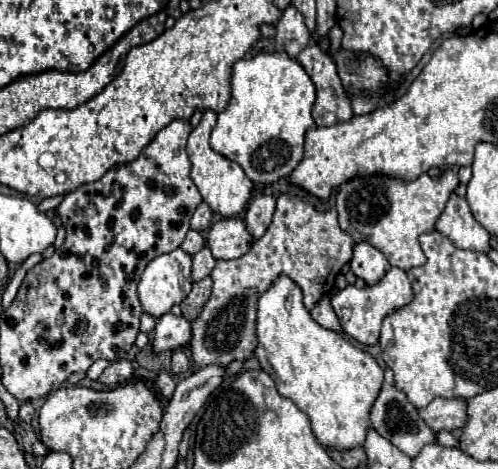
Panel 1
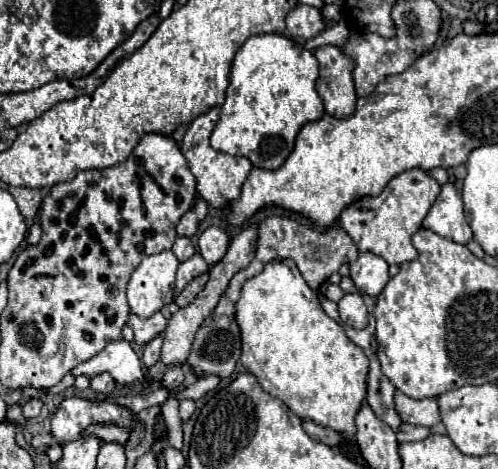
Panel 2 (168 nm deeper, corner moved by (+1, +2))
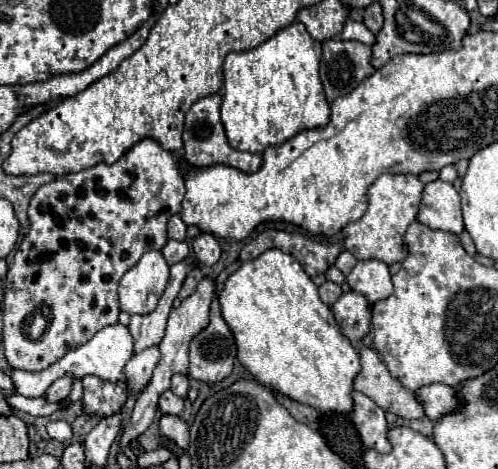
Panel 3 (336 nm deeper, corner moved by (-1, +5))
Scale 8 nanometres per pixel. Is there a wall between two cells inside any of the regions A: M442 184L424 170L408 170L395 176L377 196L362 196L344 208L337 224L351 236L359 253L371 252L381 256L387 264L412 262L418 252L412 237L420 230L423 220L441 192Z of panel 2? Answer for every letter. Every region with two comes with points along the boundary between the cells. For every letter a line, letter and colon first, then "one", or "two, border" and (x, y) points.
A: one

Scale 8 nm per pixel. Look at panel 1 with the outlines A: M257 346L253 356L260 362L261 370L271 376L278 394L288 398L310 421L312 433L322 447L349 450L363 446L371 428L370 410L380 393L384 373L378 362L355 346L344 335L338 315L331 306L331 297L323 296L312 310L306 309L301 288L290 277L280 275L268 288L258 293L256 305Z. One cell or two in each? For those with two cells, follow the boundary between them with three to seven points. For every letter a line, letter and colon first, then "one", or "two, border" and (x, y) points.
A: two, border (310, 311), (309, 313), (322, 326), (343, 334)

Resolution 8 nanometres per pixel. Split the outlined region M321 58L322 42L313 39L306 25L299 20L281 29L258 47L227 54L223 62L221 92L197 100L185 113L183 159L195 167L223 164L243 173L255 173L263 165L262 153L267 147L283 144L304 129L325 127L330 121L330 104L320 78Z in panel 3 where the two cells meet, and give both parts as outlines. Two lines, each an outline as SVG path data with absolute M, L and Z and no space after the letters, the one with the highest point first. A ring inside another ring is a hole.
M299 20L258 47L227 54L220 114L233 149L263 153L267 147L283 144L304 129L329 124L330 104L320 78L321 58L322 42L313 39Z
M221 92L207 95L196 101L185 113L182 141L184 148L183 159L195 167L209 167L209 165L229 165L243 171L243 173L255 173L263 165L262 153L249 153L233 149L227 140L220 108L222 102Z

